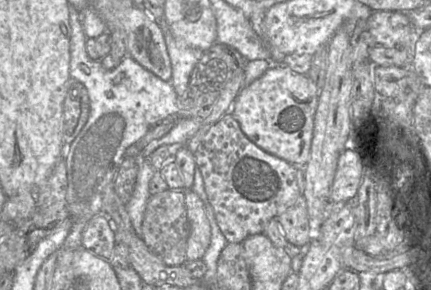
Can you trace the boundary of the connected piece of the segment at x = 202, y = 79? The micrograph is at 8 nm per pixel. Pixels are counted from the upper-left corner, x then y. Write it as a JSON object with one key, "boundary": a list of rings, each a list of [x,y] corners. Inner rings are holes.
{"boundary":[[[214,43],[209,49],[203,51],[201,59],[194,66],[185,95],[177,97],[177,112],[155,123],[146,135],[126,149],[125,156],[134,157],[152,140],[159,139],[167,134],[181,119],[205,119],[211,112],[213,105],[220,96],[226,84],[237,74],[245,71],[247,60],[234,48]]]}

